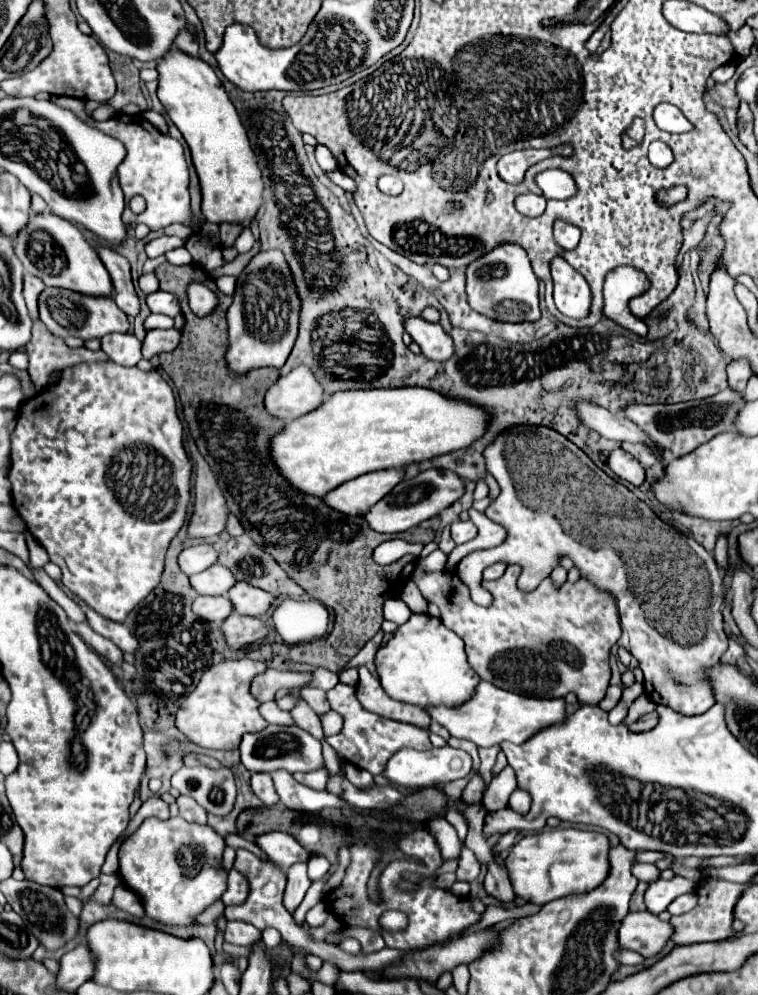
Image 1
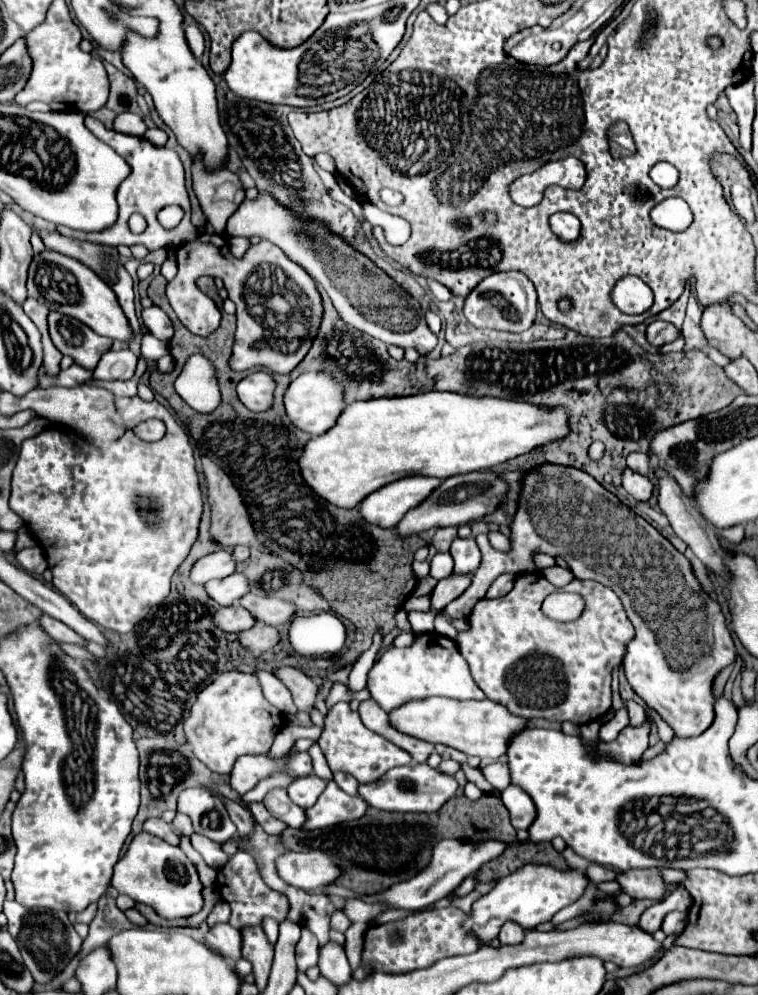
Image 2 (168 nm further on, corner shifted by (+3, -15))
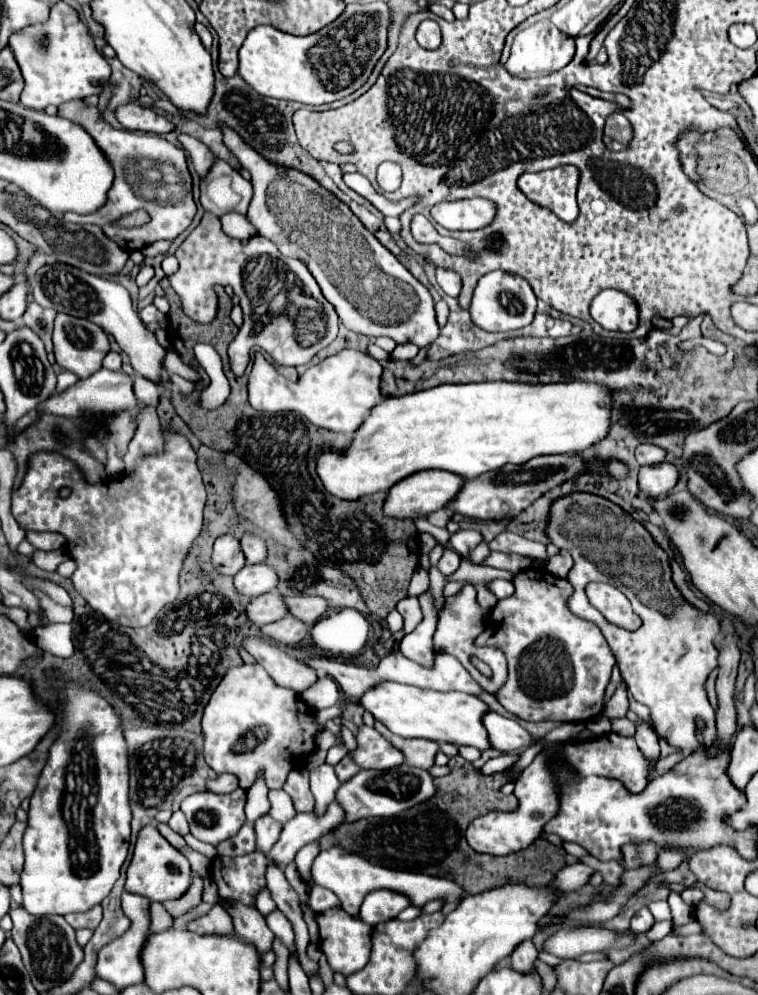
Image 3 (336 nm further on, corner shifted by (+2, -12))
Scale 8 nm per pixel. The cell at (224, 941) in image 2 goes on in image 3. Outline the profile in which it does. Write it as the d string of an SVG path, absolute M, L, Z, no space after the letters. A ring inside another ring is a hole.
M214 905L206 915L190 921L186 925L186 929L194 931L198 935L230 935L230 933L234 933L232 919L222 905Z

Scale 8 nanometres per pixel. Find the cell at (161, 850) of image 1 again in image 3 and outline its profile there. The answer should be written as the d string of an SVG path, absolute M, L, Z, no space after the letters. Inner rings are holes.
M146 825L140 829L134 855L126 871L126 889L130 893L138 893L148 897L150 901L166 901L166 899L178 899L190 885L190 863L188 859L174 849L156 829L156 825Z

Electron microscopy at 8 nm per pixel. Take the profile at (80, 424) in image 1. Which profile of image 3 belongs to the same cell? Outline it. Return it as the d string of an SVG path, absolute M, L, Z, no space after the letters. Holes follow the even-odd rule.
M168 429L164 431L162 455L148 455L138 461L132 475L102 485L88 485L78 467L60 453L32 455L24 483L12 493L12 515L24 531L56 531L68 539L66 551L78 563L72 575L74 587L96 611L120 625L144 627L178 597L182 561L200 535L204 503L206 491L196 467L196 453L184 435ZM62 487L72 489L66 499L58 495Z

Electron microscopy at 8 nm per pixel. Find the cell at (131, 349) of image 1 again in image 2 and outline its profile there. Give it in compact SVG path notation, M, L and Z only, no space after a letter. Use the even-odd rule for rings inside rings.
M125 348L125 350L109 350L101 356L93 376L97 376L99 380L129 380L135 374L137 368L137 356Z

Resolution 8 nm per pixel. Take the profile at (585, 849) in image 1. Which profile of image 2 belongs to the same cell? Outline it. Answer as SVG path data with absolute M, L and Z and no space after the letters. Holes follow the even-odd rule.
M525 864L515 872L511 872L509 876L497 880L493 890L473 904L471 912L473 934L483 944L489 944L493 938L497 938L499 928L505 920L515 920L525 930L533 930L537 924L549 922L561 908L577 902L585 894L589 884L591 882L587 880L585 872L577 868L557 870L545 864Z

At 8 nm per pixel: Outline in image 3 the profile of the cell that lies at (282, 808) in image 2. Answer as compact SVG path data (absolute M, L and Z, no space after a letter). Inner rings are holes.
M278 789L278 791L270 791L268 797L270 797L270 803L272 803L270 815L272 815L276 821L280 821L280 823L288 823L288 821L296 815L294 805L292 805L292 801L290 801L290 795L288 795L286 791L282 791L282 789Z

